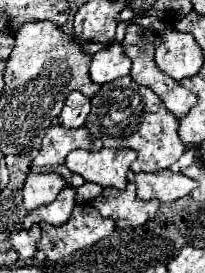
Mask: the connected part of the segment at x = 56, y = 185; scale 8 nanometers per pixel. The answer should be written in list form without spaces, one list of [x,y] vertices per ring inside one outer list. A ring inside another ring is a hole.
[[[55,172],[29,174],[23,186],[23,204],[27,210],[35,210],[43,204],[53,202],[65,186],[67,186],[65,178]]]

